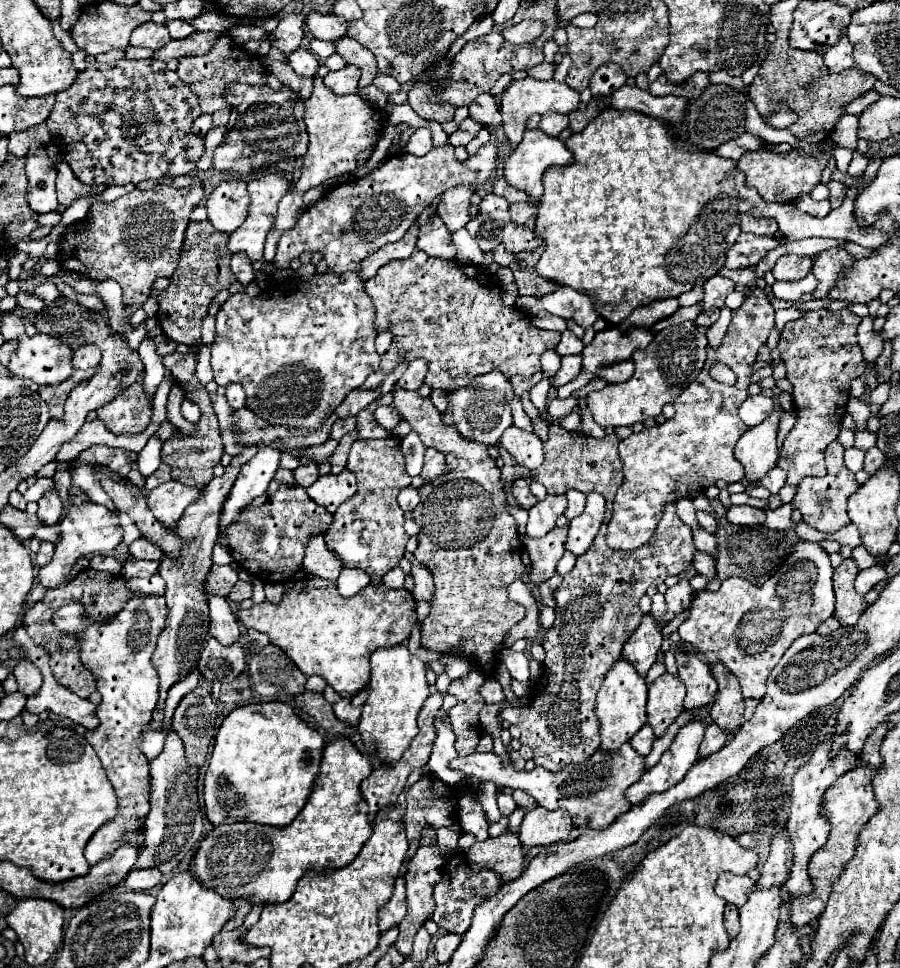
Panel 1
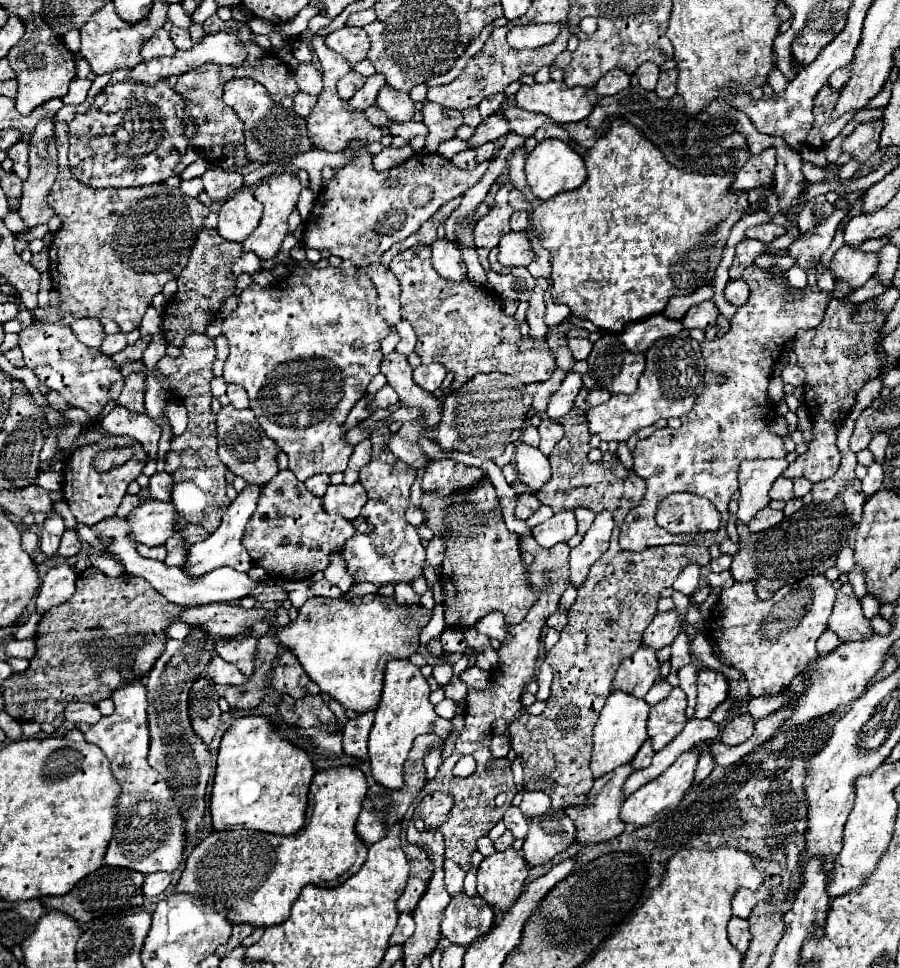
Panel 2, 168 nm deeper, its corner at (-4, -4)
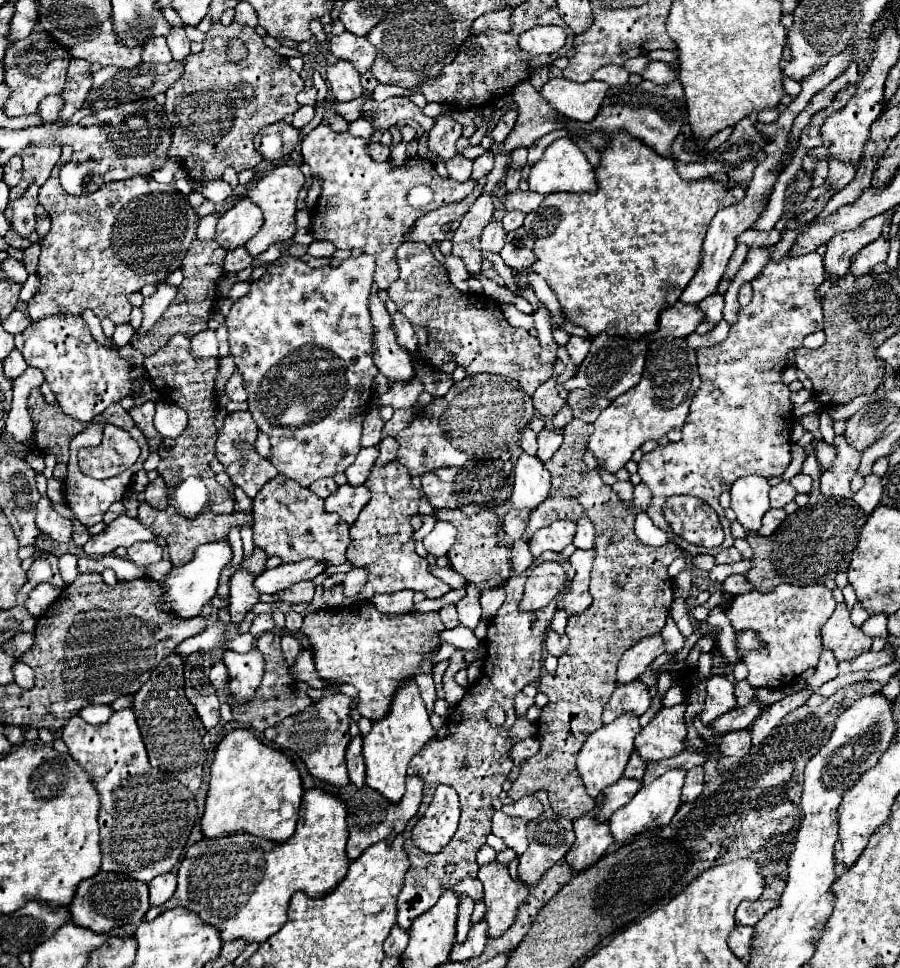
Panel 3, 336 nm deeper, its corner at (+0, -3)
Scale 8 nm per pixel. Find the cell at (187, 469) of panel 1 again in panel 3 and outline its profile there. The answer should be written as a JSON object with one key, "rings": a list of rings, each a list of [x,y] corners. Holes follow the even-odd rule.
{"rings":[[[177,334],[159,352],[155,352],[153,356],[147,356],[143,366],[151,382],[155,384],[155,388],[161,392],[161,396],[169,402],[175,402],[179,408],[183,408],[189,414],[189,424],[183,430],[183,434],[177,438],[165,438],[159,448],[161,462],[157,466],[157,472],[167,484],[169,504],[187,518],[193,518],[207,510],[215,514],[231,514],[235,500],[215,480],[215,474],[209,468],[209,462],[215,456],[215,440],[217,440],[215,374],[217,374],[219,360],[193,358],[189,352],[189,338],[185,338],[183,334]]]}

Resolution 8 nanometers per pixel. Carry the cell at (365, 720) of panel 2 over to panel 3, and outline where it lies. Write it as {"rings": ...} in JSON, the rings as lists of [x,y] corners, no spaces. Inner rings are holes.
{"rings":[[[353,738],[349,748],[347,748],[347,770],[351,784],[361,788],[365,782],[365,764],[363,764],[363,754],[361,754],[361,738]]]}

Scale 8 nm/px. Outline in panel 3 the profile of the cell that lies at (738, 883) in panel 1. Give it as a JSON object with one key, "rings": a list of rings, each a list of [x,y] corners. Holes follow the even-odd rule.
{"rings":[[[755,900],[755,902],[741,902],[737,908],[737,924],[743,926],[755,926],[771,908],[775,908],[775,900]]]}

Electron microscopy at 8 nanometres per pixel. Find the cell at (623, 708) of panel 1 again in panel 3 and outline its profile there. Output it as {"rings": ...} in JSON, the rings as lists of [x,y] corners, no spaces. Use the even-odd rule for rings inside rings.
{"rings":[[[629,712],[629,714],[619,716],[615,722],[599,728],[597,732],[593,732],[587,738],[587,742],[583,744],[583,748],[581,748],[579,756],[577,756],[577,772],[579,772],[579,778],[583,780],[585,790],[587,790],[587,794],[591,798],[597,798],[603,788],[615,784],[623,776],[627,760],[629,760],[631,752],[635,750],[633,740],[639,734],[639,728],[641,728],[639,718]]]}

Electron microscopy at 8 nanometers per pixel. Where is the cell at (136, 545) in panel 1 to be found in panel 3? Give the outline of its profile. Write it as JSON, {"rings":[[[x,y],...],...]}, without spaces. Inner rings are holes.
{"rings":[[[137,542],[135,546],[129,546],[127,552],[129,552],[129,558],[137,566],[147,566],[147,564],[153,564],[153,562],[161,560],[163,548],[155,542]]]}

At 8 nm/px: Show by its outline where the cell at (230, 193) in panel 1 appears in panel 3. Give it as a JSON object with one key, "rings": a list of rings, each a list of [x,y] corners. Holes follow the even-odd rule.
{"rings":[[[243,198],[219,218],[215,240],[225,250],[233,250],[237,246],[245,246],[245,242],[253,238],[261,226],[263,226],[261,210],[249,198]]]}

